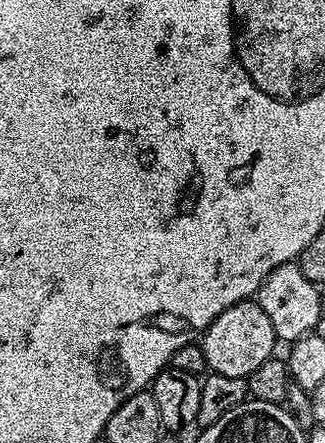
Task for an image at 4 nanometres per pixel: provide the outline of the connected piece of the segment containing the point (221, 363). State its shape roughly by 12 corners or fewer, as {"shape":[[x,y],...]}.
{"shape":[[258,301],[225,308],[203,331],[210,373],[247,379],[273,357]]}

